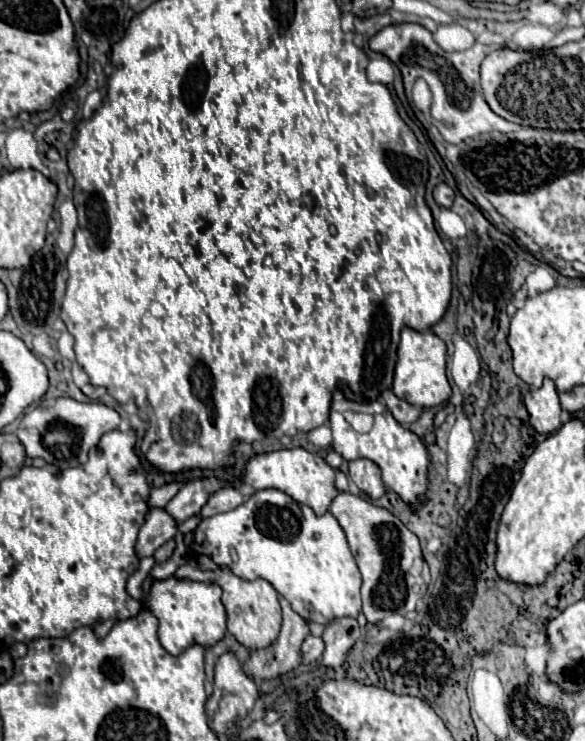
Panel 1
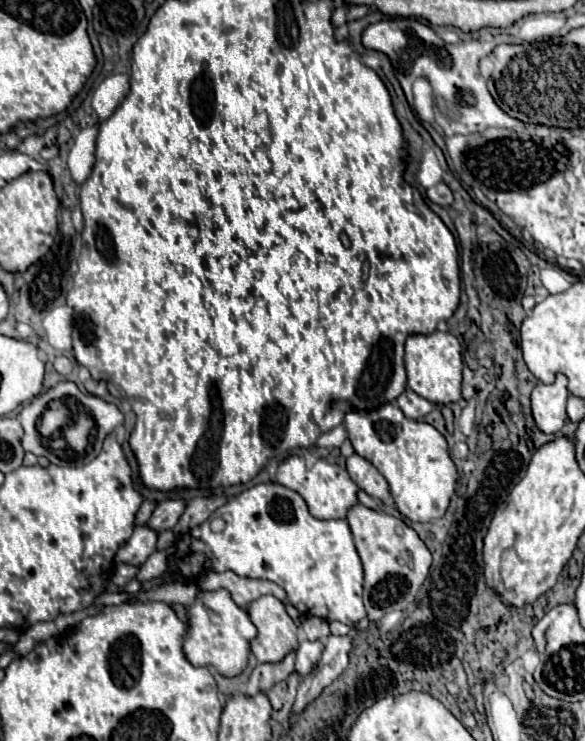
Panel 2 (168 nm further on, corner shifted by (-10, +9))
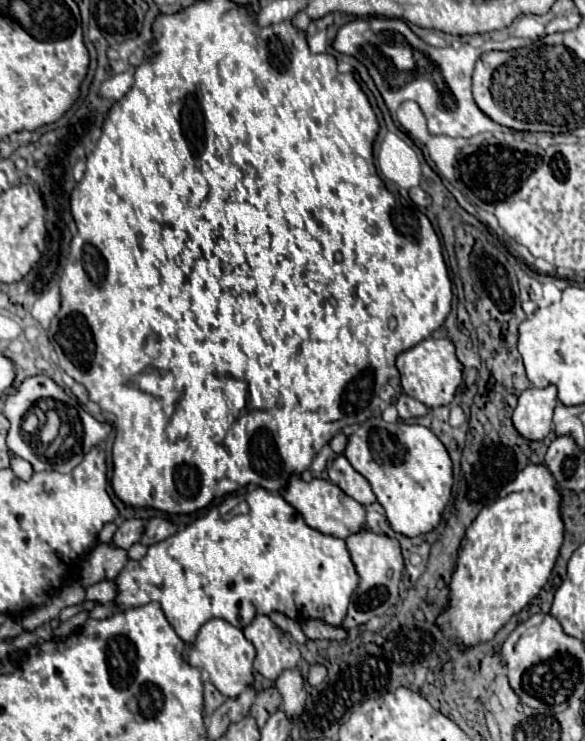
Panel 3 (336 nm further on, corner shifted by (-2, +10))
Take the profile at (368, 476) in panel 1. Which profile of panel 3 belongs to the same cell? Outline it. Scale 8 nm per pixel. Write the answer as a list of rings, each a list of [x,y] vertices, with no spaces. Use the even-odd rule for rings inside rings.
[[[338,455],[332,461],[332,467],[328,469],[328,479],[330,483],[338,485],[348,497],[356,499],[360,505],[370,505],[376,501],[370,483],[352,469],[352,465],[348,463],[348,459],[344,455]]]

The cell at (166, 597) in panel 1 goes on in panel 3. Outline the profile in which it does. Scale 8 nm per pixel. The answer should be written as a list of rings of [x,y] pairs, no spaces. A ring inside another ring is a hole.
[[[208,621],[200,629],[190,649],[190,665],[208,671],[210,681],[224,697],[238,697],[238,693],[254,685],[254,671],[252,671],[254,657],[256,657],[254,645],[244,637],[240,629],[236,629],[226,621]]]

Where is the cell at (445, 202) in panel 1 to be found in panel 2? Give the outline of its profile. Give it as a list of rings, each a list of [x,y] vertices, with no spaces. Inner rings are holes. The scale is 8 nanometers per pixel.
[[[438,182],[436,186],[428,188],[426,194],[428,194],[428,198],[430,198],[432,202],[436,202],[436,204],[440,204],[440,206],[450,206],[450,204],[454,202],[454,194],[452,194],[452,190],[446,186],[446,182]]]

